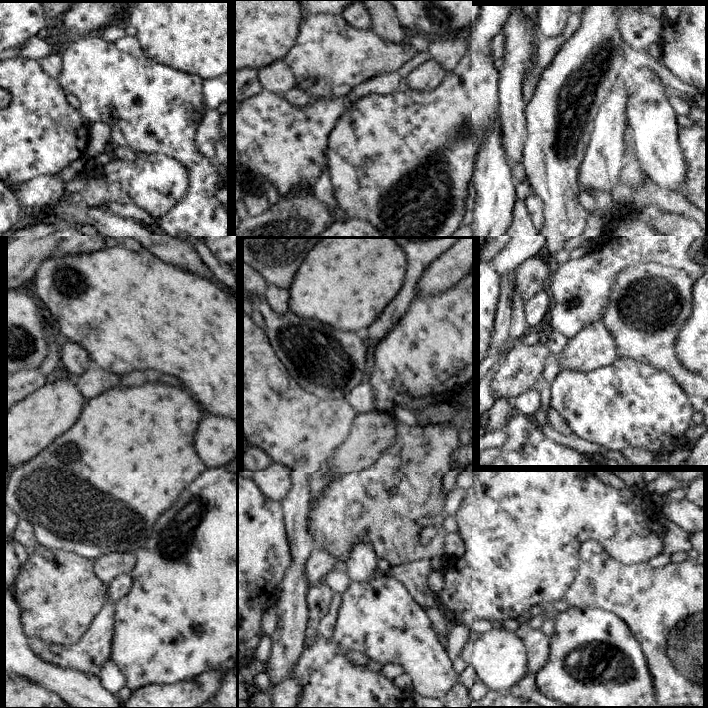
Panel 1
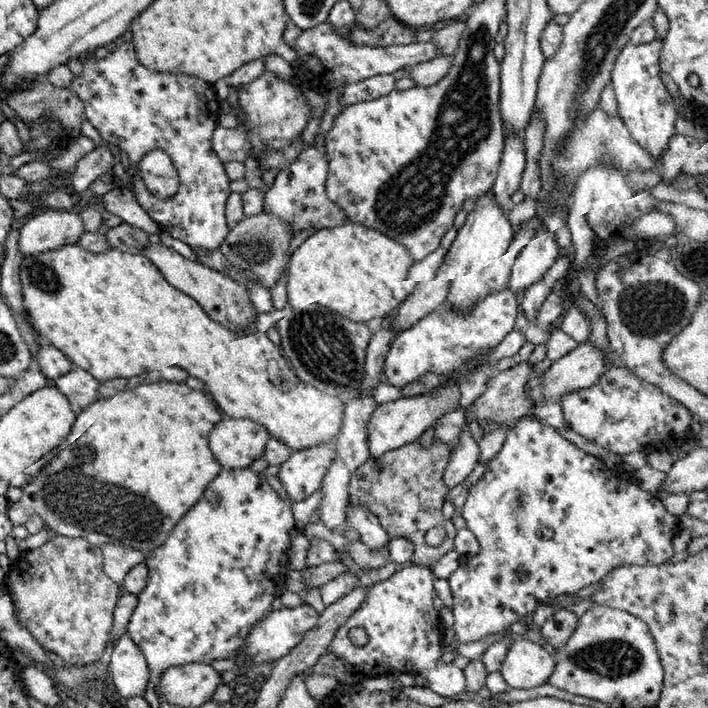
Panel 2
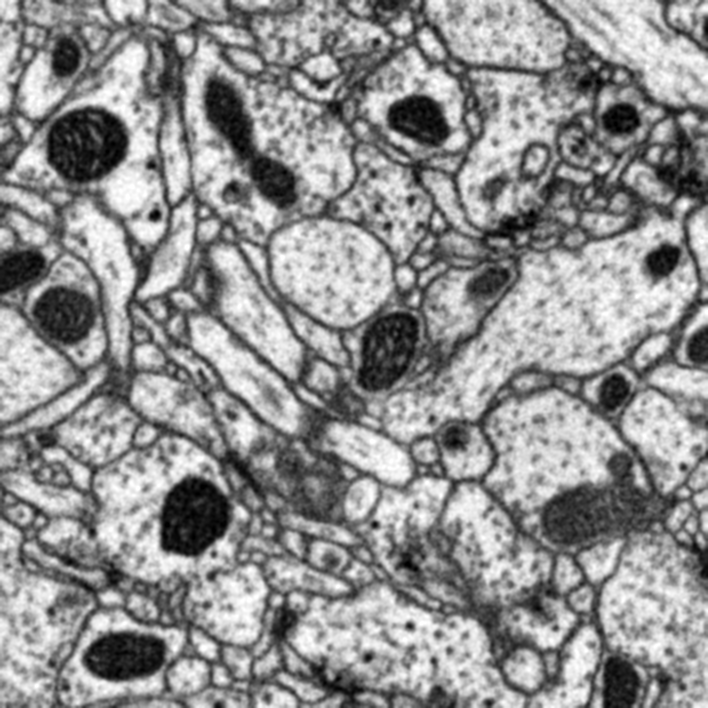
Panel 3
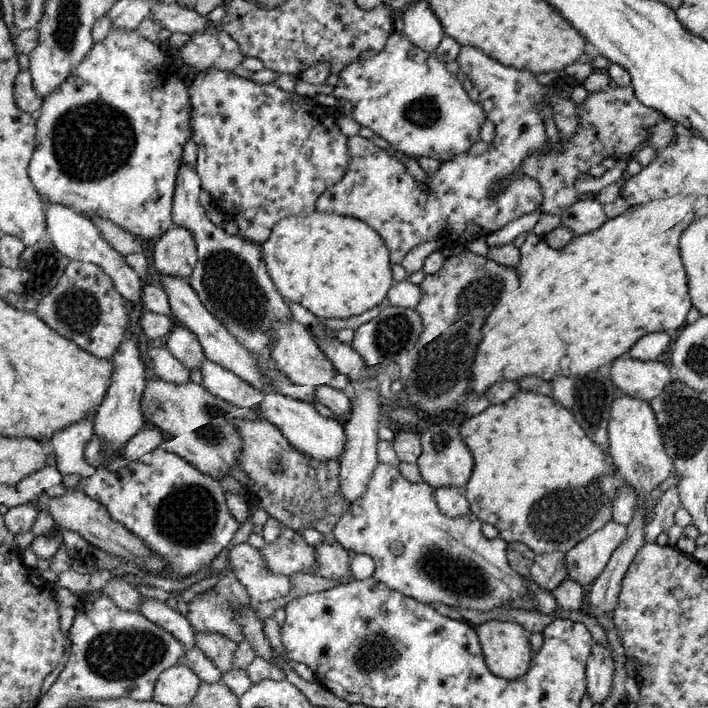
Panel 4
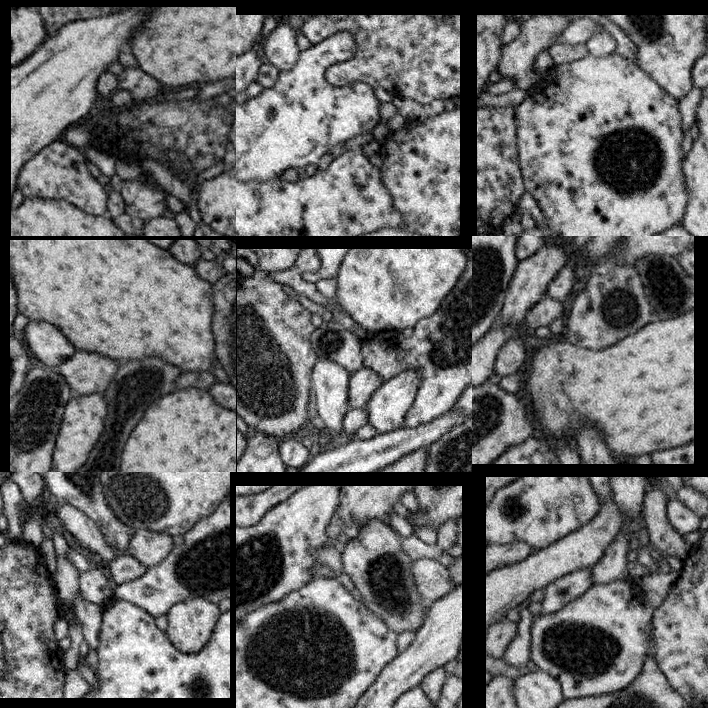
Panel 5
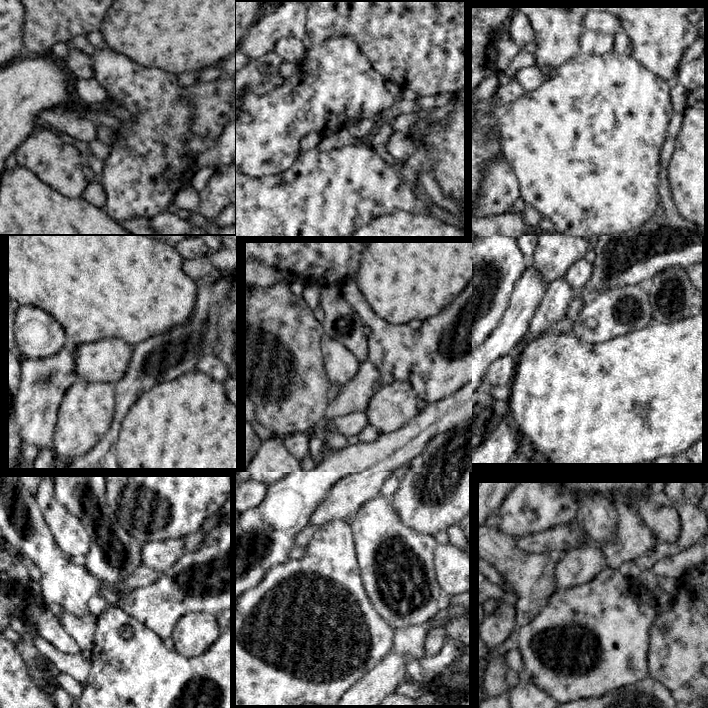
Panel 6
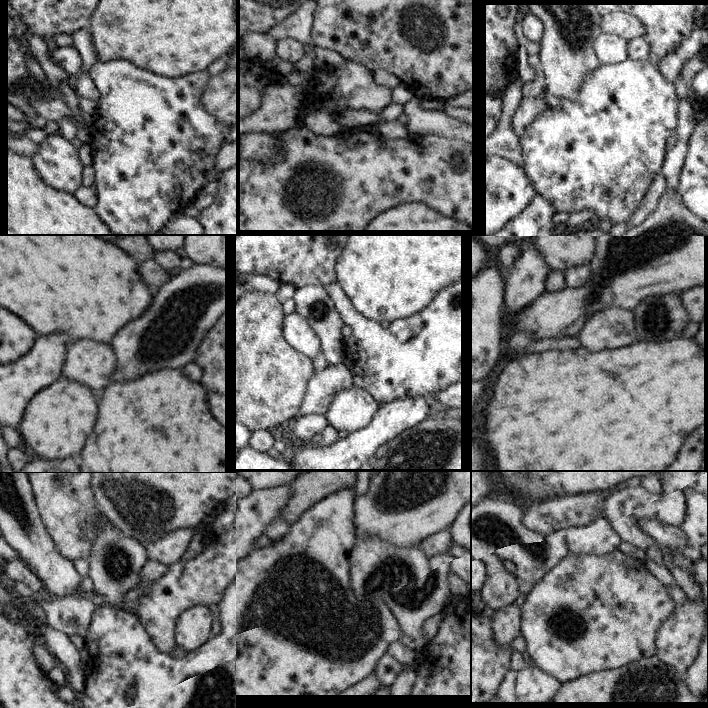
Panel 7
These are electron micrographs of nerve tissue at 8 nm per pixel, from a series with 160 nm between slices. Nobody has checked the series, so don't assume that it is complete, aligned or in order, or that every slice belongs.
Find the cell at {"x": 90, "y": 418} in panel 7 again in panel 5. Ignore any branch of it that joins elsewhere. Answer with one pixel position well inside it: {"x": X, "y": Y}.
{"x": 83, "y": 418}

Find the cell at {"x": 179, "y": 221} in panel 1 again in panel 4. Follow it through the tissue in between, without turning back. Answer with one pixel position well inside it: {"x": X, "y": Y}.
{"x": 456, "y": 202}

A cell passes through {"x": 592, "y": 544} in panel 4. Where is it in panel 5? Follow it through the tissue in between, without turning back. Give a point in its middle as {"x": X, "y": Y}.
{"x": 80, "y": 527}

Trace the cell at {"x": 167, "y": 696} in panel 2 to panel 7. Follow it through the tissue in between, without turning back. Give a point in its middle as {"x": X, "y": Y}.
{"x": 192, "y": 629}

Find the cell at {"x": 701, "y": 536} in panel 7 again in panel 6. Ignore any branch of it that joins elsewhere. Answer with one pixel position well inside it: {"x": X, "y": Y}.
{"x": 693, "y": 521}

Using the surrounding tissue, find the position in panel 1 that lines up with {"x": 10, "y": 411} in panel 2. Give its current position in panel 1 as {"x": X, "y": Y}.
{"x": 26, "y": 406}

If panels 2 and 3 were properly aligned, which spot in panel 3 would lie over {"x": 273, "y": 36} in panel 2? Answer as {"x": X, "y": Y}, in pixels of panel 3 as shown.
{"x": 425, "y": 32}

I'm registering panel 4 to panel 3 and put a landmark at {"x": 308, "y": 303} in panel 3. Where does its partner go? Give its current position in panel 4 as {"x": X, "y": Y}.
{"x": 317, "y": 299}

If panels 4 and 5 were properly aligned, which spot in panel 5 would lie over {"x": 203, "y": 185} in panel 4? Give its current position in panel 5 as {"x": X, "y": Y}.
{"x": 518, "y": 204}

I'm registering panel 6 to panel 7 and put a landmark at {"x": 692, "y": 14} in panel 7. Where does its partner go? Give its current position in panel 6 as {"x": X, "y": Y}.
{"x": 684, "y": 13}

